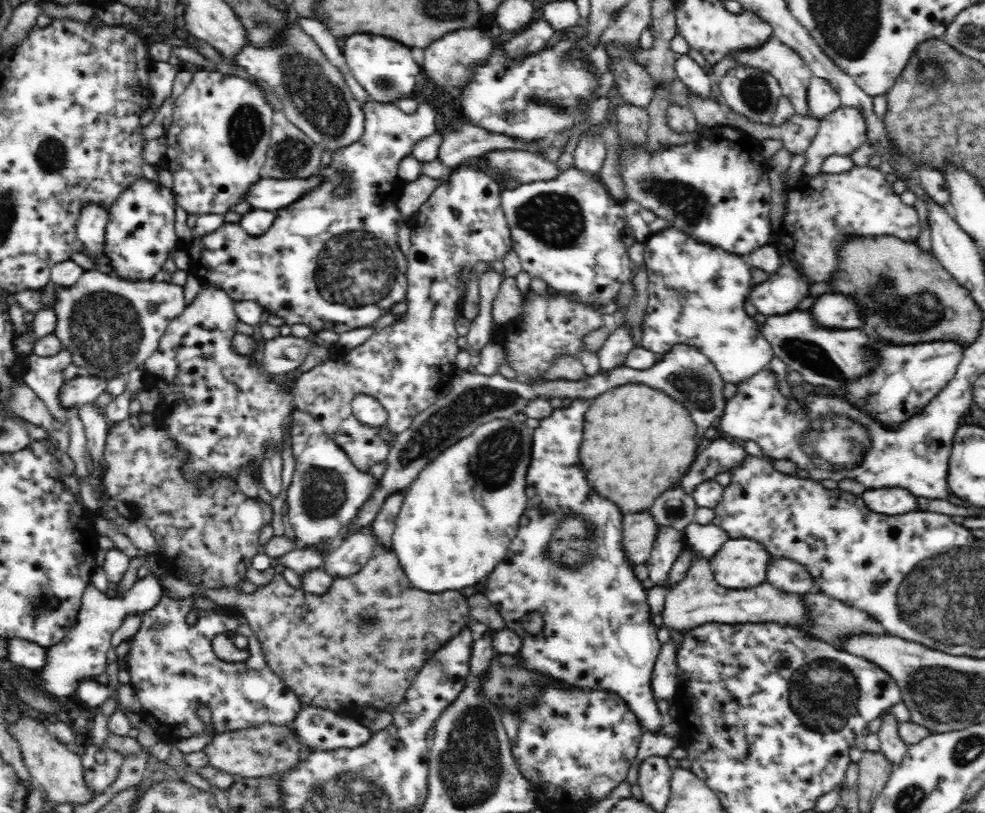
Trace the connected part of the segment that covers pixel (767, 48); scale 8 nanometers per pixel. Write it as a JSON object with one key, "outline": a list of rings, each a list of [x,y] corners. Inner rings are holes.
{"outline":[[[772,35],[766,42],[756,46],[756,48],[744,48],[744,50],[732,52],[730,58],[740,62],[742,65],[755,66],[770,73],[770,75],[774,76],[774,79],[779,81],[782,94],[786,95],[790,103],[792,103],[795,114],[800,115],[800,117],[811,116],[807,106],[807,90],[813,75],[808,64],[804,62],[804,59],[795,49],[790,48]]]}

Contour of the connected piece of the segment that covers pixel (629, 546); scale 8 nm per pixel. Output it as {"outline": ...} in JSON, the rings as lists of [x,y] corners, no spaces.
{"outline":[[[649,510],[626,513],[623,516],[623,549],[634,566],[644,564],[650,559],[660,528],[654,517]]]}

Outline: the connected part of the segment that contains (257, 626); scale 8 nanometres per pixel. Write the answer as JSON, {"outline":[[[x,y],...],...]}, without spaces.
{"outline":[[[383,550],[376,552],[356,574],[335,578],[326,594],[294,589],[283,574],[276,574],[270,584],[258,587],[251,594],[226,587],[204,590],[199,587],[198,590],[220,606],[235,606],[246,617],[258,637],[268,666],[294,691],[304,706],[336,711],[336,702],[340,700],[340,704],[374,704],[378,710],[389,711],[400,705],[427,659],[465,628],[470,619],[467,597],[460,591],[430,594],[414,590],[415,586],[406,580],[408,578],[399,566],[398,558],[393,552]]]}

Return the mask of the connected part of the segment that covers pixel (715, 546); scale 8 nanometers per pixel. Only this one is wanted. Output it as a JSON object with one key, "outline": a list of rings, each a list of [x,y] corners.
{"outline":[[[713,522],[707,524],[692,523],[686,526],[683,532],[687,545],[693,547],[696,553],[708,560],[713,558],[722,544],[730,539],[727,536],[727,531],[716,526]]]}

